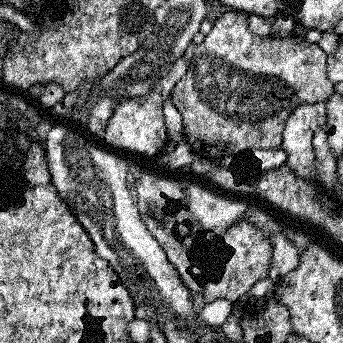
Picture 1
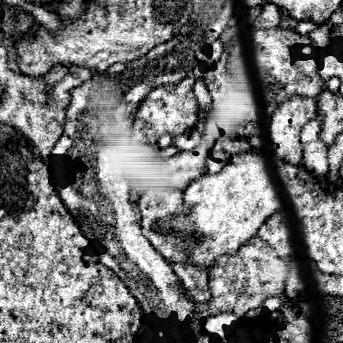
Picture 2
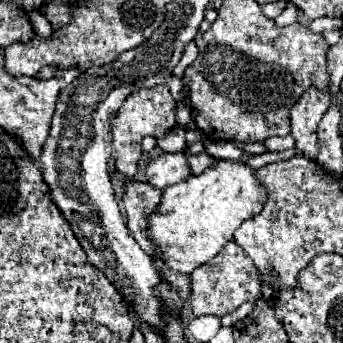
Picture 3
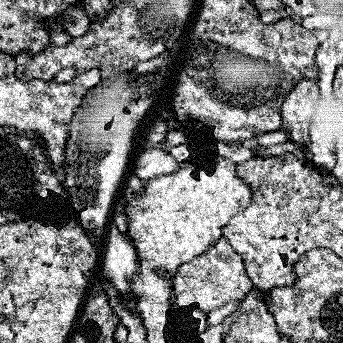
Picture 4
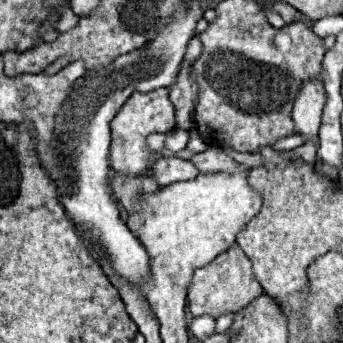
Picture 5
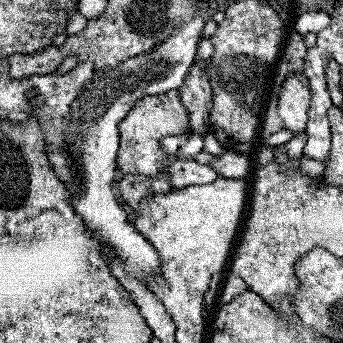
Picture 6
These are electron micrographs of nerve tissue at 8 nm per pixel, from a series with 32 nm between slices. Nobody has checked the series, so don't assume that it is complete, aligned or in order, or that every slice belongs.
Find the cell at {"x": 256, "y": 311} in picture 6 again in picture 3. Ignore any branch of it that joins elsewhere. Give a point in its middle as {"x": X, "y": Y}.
{"x": 260, "y": 339}

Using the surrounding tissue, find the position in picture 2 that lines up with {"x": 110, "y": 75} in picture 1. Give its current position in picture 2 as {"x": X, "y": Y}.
{"x": 142, "y": 62}

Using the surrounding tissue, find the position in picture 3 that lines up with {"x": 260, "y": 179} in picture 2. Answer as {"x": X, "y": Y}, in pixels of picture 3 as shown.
{"x": 237, "y": 183}

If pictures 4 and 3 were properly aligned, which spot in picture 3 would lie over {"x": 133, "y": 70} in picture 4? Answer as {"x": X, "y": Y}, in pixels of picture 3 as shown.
{"x": 113, "y": 62}

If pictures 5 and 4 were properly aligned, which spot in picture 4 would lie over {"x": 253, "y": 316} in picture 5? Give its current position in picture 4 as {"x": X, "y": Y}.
{"x": 243, "y": 312}

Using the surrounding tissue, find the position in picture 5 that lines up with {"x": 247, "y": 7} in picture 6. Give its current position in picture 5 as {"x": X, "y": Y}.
{"x": 234, "y": 4}

